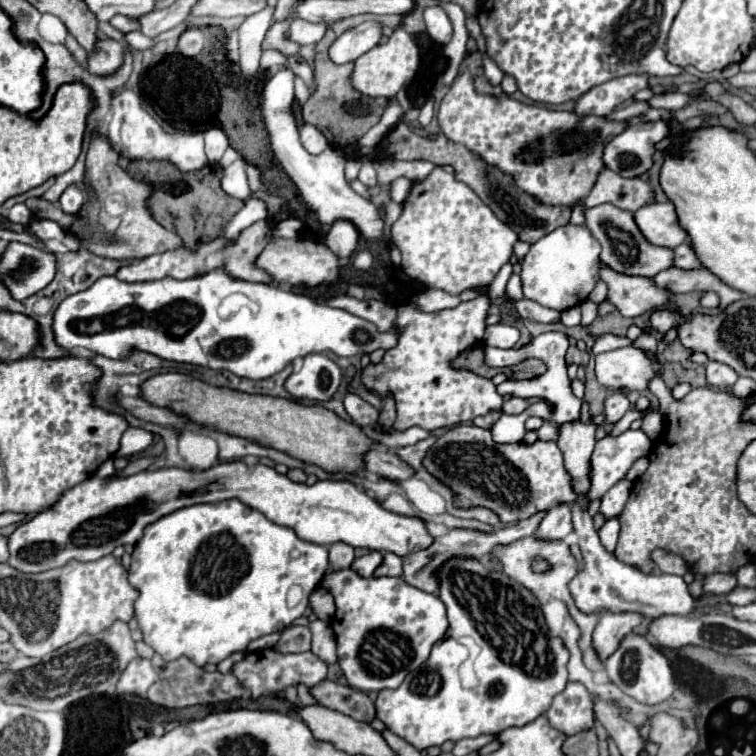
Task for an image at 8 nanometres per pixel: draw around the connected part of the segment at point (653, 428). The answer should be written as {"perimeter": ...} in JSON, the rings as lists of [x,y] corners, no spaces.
{"perimeter":[[[650,412],[642,419],[642,431],[651,439],[657,439],[664,430],[664,423],[658,412]]]}

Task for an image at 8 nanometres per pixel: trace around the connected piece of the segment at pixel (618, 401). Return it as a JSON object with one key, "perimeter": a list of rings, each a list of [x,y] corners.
{"perimeter":[[[620,387],[620,389],[612,389],[612,393],[606,397],[604,401],[604,415],[606,415],[606,421],[610,423],[616,423],[626,411],[630,409],[630,401],[626,397],[626,391]]]}

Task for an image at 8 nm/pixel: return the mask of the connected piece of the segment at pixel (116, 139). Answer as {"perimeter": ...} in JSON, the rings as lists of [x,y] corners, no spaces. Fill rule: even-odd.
{"perimeter":[[[120,87],[118,91],[112,91],[110,97],[110,107],[112,107],[112,121],[108,123],[106,139],[114,151],[118,151],[120,157],[126,157],[130,161],[170,161],[176,165],[180,171],[190,173],[198,171],[208,165],[208,157],[204,153],[204,137],[202,133],[190,133],[190,131],[178,131],[170,133],[164,131],[156,119],[142,107],[140,95],[128,87]]]}

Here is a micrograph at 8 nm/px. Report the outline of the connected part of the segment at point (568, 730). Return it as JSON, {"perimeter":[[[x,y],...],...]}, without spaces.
{"perimeter":[[[568,681],[566,689],[558,693],[546,711],[546,717],[552,727],[560,729],[566,735],[594,727],[592,699],[588,689],[582,683]]]}

